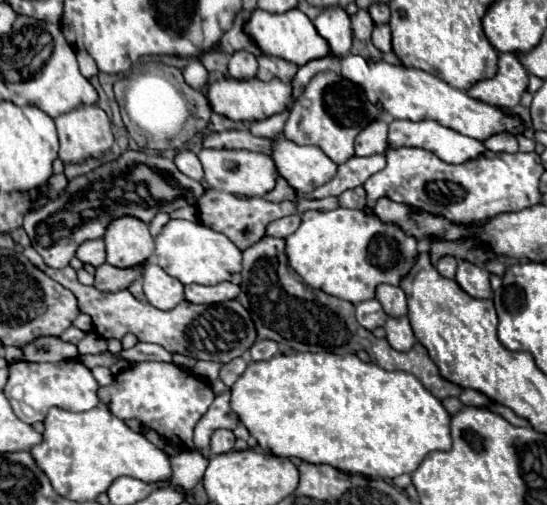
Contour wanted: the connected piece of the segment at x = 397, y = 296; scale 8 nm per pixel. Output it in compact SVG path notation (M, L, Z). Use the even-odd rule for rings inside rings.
M380 284L376 288L376 300L380 300L384 312L388 316L404 316L406 310L406 294L398 288L398 286L390 286L390 284Z

